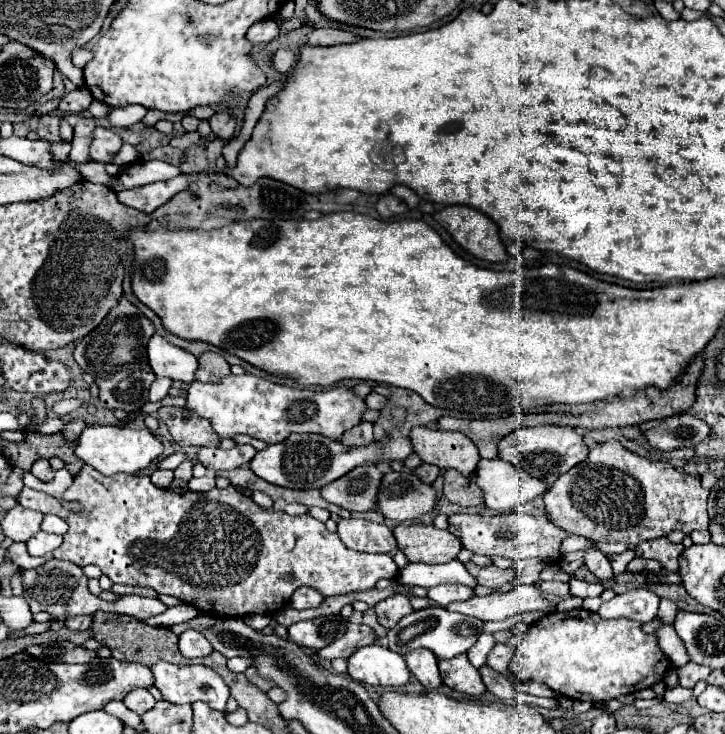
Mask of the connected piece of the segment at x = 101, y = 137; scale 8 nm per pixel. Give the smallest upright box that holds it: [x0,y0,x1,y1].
[91,126,123,164]

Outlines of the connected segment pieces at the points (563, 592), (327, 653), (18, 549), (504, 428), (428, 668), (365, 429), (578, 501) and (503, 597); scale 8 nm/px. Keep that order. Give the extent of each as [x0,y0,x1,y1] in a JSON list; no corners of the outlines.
[[539,582,569,598],[319,622,377,660],[7,542,47,570],[439,414,525,460],[405,648,441,688],[341,422,375,446],[545,440,709,546],[449,586,555,620]]

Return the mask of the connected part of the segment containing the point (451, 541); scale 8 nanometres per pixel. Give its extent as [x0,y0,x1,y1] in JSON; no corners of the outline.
[393,524,461,564]

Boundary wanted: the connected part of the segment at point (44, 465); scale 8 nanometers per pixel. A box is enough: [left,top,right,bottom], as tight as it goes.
[31,460,55,482]

